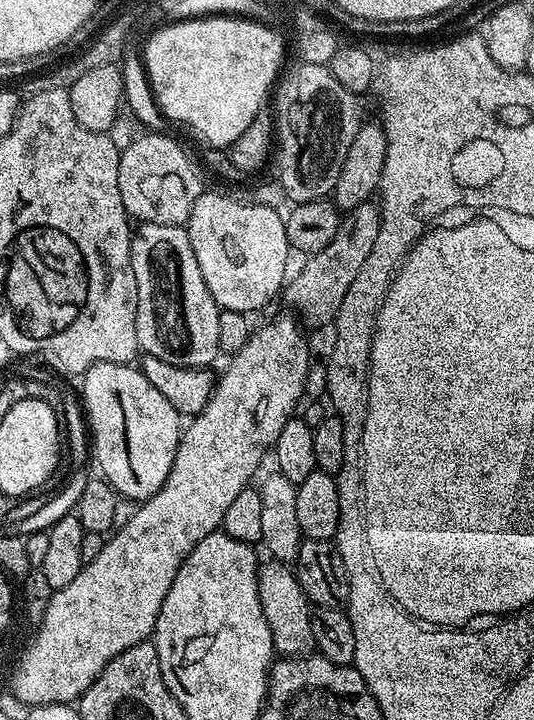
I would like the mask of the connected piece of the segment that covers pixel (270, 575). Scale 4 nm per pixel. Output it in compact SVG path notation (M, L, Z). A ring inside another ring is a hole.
M269 563L259 565L256 581L258 598L262 602L262 614L266 614L266 622L270 626L273 649L284 658L303 658L316 648L311 630L313 605L296 580L295 571L287 563Z

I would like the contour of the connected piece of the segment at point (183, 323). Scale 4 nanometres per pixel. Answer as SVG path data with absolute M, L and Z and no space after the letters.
M141 223L132 237L132 269L138 282L136 329L140 352L174 366L212 366L216 356L221 355L218 318L222 309L214 302L210 290L206 290L206 278L198 270L187 227Z

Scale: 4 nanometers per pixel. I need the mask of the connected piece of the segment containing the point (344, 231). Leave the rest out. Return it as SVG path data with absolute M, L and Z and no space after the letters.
M369 202L358 206L353 212L347 213L341 219L338 226L338 234L334 234L334 238L330 238L330 246L326 246L326 250L311 253L307 257L308 260L294 275L285 283L282 289L282 300L285 300L291 311L304 312L303 323L308 324L328 324L331 325L335 321L338 314L338 306L342 306L342 298L346 298L346 290L350 290L350 282L354 282L354 278L358 278L358 270L362 270L362 262L366 262L370 250L374 250L374 238L378 238L378 230L380 229L380 209L375 203Z

